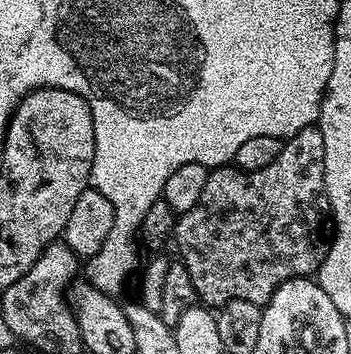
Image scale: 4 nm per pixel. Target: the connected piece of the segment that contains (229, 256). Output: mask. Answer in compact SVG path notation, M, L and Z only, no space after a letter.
M313 125L302 129L297 135L292 136L280 148L280 155L266 169L257 171L242 171L235 165L225 165L209 170L206 189L202 189L202 197L198 197L198 205L194 209L183 212L177 218L174 232L174 247L180 250L179 262L184 264L185 269L190 273L190 281L196 290L197 300L209 309L219 309L230 301L241 299L251 303L265 304L270 301L274 292L287 281L287 279L299 279L311 276L319 272L320 263L324 260L322 243L320 247L320 222L326 219L326 212L329 210L328 197L324 194L324 158L326 157L326 145L322 141L322 133L319 126Z

